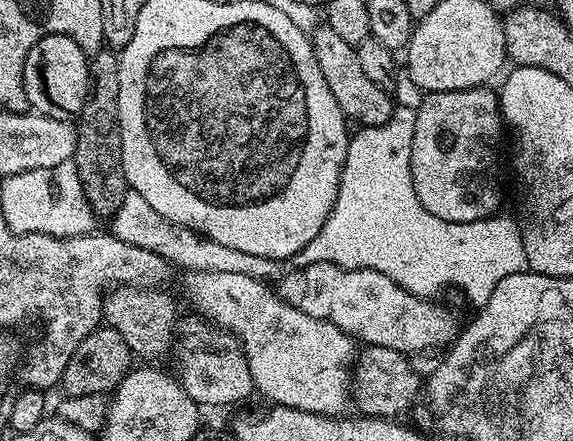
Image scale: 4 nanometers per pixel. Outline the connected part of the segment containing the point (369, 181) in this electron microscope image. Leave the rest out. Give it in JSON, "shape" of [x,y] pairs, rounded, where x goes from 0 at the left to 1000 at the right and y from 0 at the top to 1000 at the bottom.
{"shape":[[[693,238],[674,281],[639,286],[623,306],[609,311],[604,363],[593,401],[590,444],[583,472],[562,508],[555,535],[527,562],[513,587],[517,603],[539,603],[567,594],[599,612],[658,612],[688,635],[709,662],[731,676],[759,678],[780,649],[798,649],[817,673],[824,698],[836,698],[855,680],[855,662],[883,626],[911,621],[921,612],[914,533],[906,501],[867,481],[857,494],[825,503],[787,503],[757,490],[736,467],[736,454],[723,435],[723,408],[716,390],[716,336],[723,317],[726,252],[716,238]]]}

